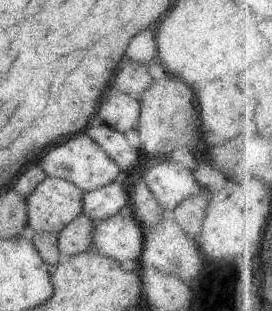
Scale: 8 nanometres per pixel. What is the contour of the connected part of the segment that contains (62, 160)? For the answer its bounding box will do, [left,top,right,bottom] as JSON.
[38,132,121,192]

